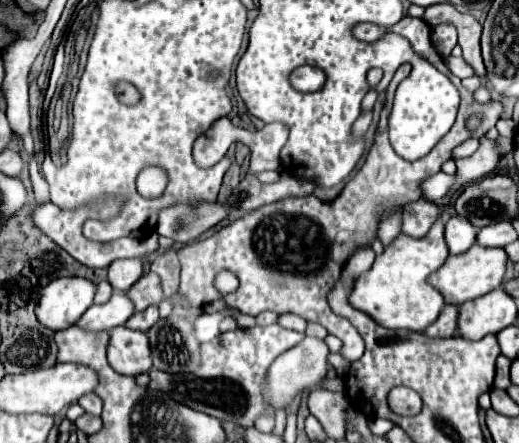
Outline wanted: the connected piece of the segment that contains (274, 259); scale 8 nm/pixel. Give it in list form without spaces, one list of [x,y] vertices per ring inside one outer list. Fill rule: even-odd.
[[[431,45],[431,65],[445,73],[451,83],[461,93],[461,107],[455,125],[451,131],[419,161],[405,161],[399,157],[387,137],[387,117],[391,107],[391,97],[401,83],[411,72],[411,65],[405,63],[395,72],[387,87],[387,99],[379,117],[379,127],[375,133],[375,143],[367,153],[363,167],[357,171],[353,179],[345,185],[345,189],[333,201],[321,201],[315,195],[307,195],[301,199],[283,199],[273,205],[265,205],[251,213],[245,213],[241,219],[225,225],[215,235],[185,245],[179,251],[181,261],[181,287],[179,293],[187,297],[193,307],[205,307],[211,301],[223,299],[229,307],[239,309],[247,315],[259,315],[261,311],[275,311],[277,315],[295,313],[305,321],[315,321],[323,325],[331,335],[343,341],[343,349],[339,351],[347,361],[357,361],[363,355],[363,339],[357,329],[343,317],[335,315],[327,303],[327,291],[341,275],[341,267],[355,251],[357,245],[371,245],[371,239],[377,233],[379,221],[385,217],[385,211],[391,211],[395,205],[405,205],[409,201],[421,199],[421,181],[429,175],[441,171],[441,165],[451,159],[453,147],[463,143],[469,137],[481,139],[501,117],[503,105],[493,99],[489,103],[477,103],[473,93],[461,85],[461,79],[455,77],[443,57]],[[473,115],[483,115],[483,125],[471,133],[465,127],[465,121]],[[221,271],[231,271],[239,279],[239,287],[233,293],[223,295],[213,285],[215,275]]]

